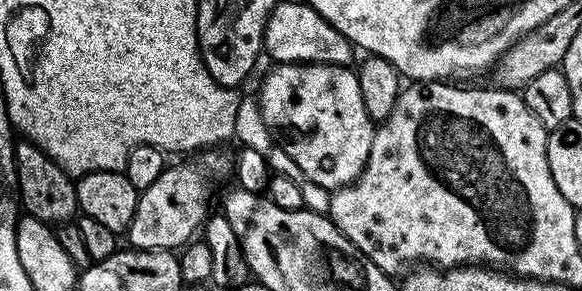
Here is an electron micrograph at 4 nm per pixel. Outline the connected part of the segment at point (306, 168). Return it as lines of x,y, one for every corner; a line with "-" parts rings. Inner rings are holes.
280,63
272,68
263,79
263,88
257,92
259,108
267,126
309,181
328,189
350,187
369,161
369,149
376,132
373,120
365,109
365,101
361,101
358,74
350,66
324,63

